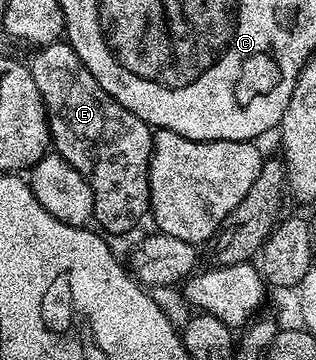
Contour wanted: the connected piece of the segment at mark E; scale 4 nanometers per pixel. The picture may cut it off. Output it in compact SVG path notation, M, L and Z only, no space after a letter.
M68 42L41 46L35 53L28 66L48 116L51 148L90 183L95 224L100 224L99 228L108 235L131 234L131 229L149 216L152 203L148 178L154 140L152 126L126 111L118 99L106 95Z

